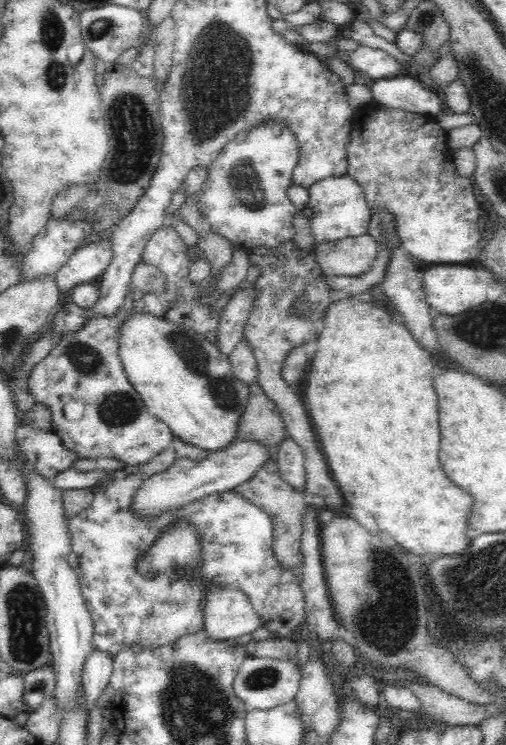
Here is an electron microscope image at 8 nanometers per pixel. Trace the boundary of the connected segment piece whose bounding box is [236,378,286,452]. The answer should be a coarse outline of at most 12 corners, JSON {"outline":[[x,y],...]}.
{"outline":[[249,384],[249,401],[236,440],[252,439],[276,451],[286,434],[278,405]]}

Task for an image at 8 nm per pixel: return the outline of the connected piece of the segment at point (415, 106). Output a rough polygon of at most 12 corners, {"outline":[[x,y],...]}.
{"outline":[[412,76],[378,80],[373,100],[386,108],[437,115],[442,97]]}

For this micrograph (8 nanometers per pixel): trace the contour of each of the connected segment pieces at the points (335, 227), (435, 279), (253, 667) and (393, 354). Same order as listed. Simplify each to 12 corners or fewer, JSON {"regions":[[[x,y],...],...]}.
{"regions":[[[348,174],[312,184],[315,242],[367,233],[370,205]],[[430,266],[421,279],[434,313],[456,316],[487,301],[470,266]],[[248,655],[233,680],[247,712],[291,701],[298,657]],[[330,303],[306,377],[350,511],[462,556],[477,498],[439,461],[406,323]]]}

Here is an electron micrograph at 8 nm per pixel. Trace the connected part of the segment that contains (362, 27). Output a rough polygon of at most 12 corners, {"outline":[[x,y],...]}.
{"outline":[[355,21],[340,37],[359,46],[386,50],[404,64],[415,63],[394,42],[376,36],[363,21]]}

